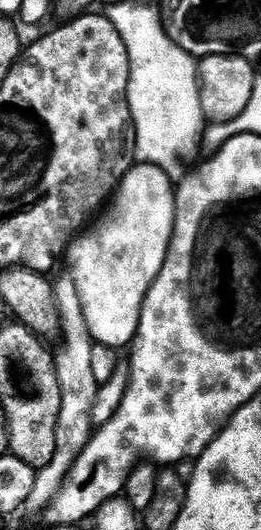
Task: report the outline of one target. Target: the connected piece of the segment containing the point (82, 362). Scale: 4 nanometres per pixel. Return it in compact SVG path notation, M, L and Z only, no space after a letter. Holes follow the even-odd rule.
M60 335L60 349L57 348L54 356L56 373L60 381L60 421L56 425L56 453L52 453L52 461L49 465L39 470L39 482L33 486L32 493L29 495L31 506L38 505L38 508L42 509L54 499L74 462L92 441L92 430L96 425L94 406L100 386L96 381L96 376L92 374L94 344L93 339L89 343L70 343L70 335ZM70 375L90 375L90 379L78 379L78 391L74 391L74 395L70 395L70 391L66 391L66 379L70 379Z

